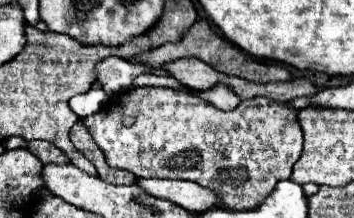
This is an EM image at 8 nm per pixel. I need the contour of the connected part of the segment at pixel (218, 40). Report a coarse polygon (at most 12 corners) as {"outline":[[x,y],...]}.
{"outline":[[196,20],[178,40],[138,54],[152,68],[198,58],[248,82],[290,80],[280,64],[266,64]]}

